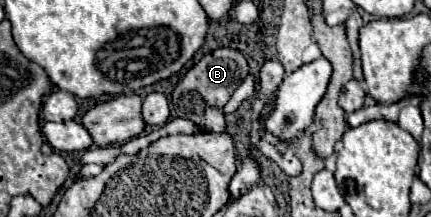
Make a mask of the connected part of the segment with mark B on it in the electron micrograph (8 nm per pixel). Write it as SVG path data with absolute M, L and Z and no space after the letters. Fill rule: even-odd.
M217 48L213 52L207 52L195 66L191 66L181 82L175 86L171 94L173 110L177 116L187 118L203 126L207 132L215 134L225 134L225 114L223 106L229 102L233 90L243 84L245 76L249 74L249 66L245 56L239 50L233 48Z

